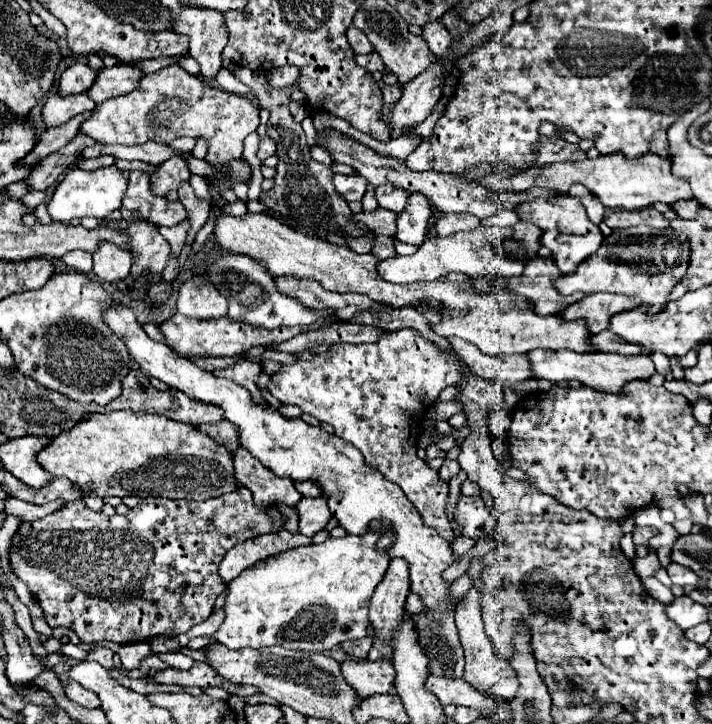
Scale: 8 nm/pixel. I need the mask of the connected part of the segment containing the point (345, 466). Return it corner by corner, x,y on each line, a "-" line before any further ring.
112,301
104,309
104,323
108,323
114,335
120,337
134,363
138,363
138,367
150,377
156,377
168,387
192,395
192,399
218,403
224,407
224,417
236,423
240,431
240,443
254,457
258,457
264,467
270,467
270,471
274,471
278,477
290,477
294,481
320,481
322,497
328,501
332,515
336,515
346,533
363,535
369,531
371,521
390,521
396,529
396,543
388,549
388,555
402,557
408,563
412,583
410,589
424,599
428,609
448,609
448,585
444,585
440,577
442,571
452,563
452,549
448,541
440,539
436,531
420,523
420,515
404,491
400,491
396,483
384,479
380,471
368,467
356,447
336,435
328,435
320,427
306,425
302,419
286,419
274,407
264,409
256,405
244,387
228,379
214,377
212,373
198,369
190,359
176,355
168,345
152,341
138,323
134,309
120,301

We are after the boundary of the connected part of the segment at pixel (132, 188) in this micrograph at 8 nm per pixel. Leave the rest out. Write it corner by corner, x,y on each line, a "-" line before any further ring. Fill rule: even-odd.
132,171
128,177
128,189
122,205
130,211
138,211
146,221
154,225
178,225
188,213
180,201
166,201
158,197
152,187
148,173

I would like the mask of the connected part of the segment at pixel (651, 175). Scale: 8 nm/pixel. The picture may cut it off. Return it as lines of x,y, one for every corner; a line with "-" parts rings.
612,153
612,155
600,155
598,159
582,159
574,163
572,161
548,163
540,169
524,169
524,171
510,173
508,177
508,189
514,189
514,191
544,187
560,195
566,195
574,183
582,183
584,187
588,187
604,207
608,209
618,207
624,211
638,211
658,201
672,205
678,199
692,197
692,191
688,191
688,183
684,183
684,179
676,179
670,173
668,159
654,153
646,153
640,159
626,159
622,153

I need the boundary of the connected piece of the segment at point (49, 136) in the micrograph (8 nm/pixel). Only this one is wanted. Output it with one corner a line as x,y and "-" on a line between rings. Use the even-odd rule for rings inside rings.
82,113
82,115
70,119
68,123
60,125
60,127
50,127
50,129
46,129
46,131
40,135
40,139
36,141
34,149
26,155
26,159
24,159
22,163
28,165
28,167
34,167
38,161
42,161
44,157
48,157
50,153
54,153
54,151
58,151
60,147
68,145
68,143
76,137
76,125
80,127
80,123
82,123
84,119
88,119
88,115
90,115
90,113

